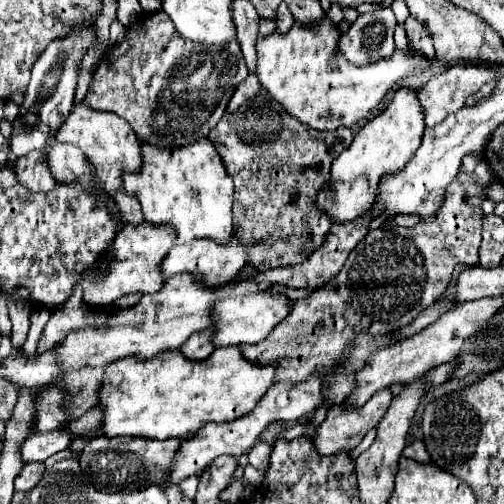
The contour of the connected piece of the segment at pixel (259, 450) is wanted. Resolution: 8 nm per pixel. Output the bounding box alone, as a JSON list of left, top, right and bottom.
[248,443,270,471]

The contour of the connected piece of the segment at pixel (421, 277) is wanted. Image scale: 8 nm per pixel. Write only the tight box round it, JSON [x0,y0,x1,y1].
[242,159,496,381]

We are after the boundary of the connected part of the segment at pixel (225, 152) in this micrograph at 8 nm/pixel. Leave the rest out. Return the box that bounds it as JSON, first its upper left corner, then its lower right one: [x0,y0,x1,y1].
[208,75,342,271]

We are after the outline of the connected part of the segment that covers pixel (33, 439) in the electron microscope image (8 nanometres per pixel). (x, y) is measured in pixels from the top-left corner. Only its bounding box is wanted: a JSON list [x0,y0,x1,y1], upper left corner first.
[22,429,76,463]

